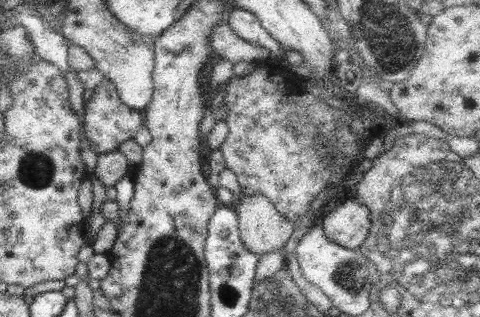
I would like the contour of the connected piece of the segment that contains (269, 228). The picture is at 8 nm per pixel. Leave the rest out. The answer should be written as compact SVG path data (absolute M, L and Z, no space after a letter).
M263 194L242 196L235 208L238 214L240 243L253 254L283 251L296 228Z

